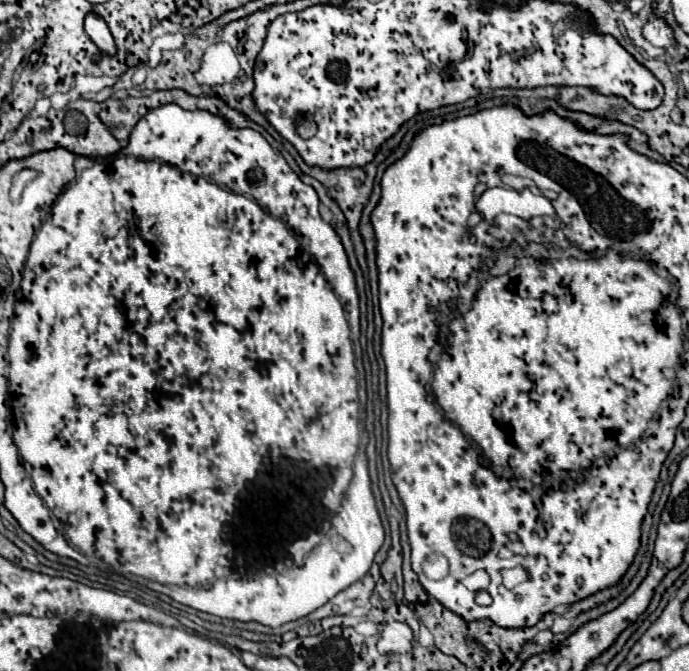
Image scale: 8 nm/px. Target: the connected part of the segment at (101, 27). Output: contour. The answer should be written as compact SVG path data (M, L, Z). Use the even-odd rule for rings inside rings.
M89 14L89 16L85 18L85 30L87 30L87 34L91 36L91 40L97 44L97 48L99 48L103 54L113 56L113 54L117 52L115 40L113 40L113 36L111 36L111 32L109 32L105 20L101 20L101 18L95 16L95 14Z

